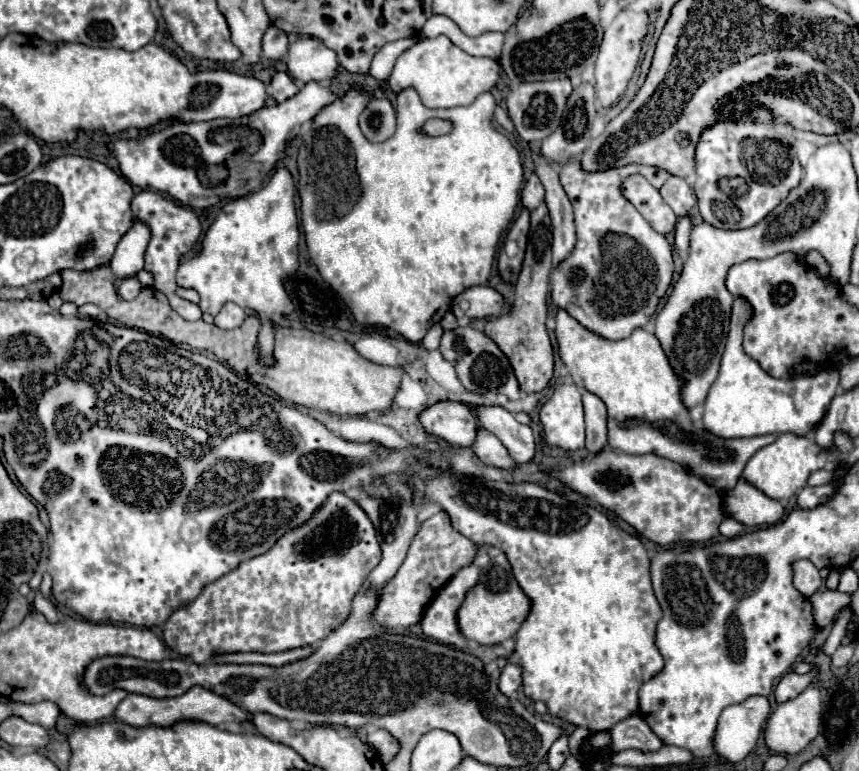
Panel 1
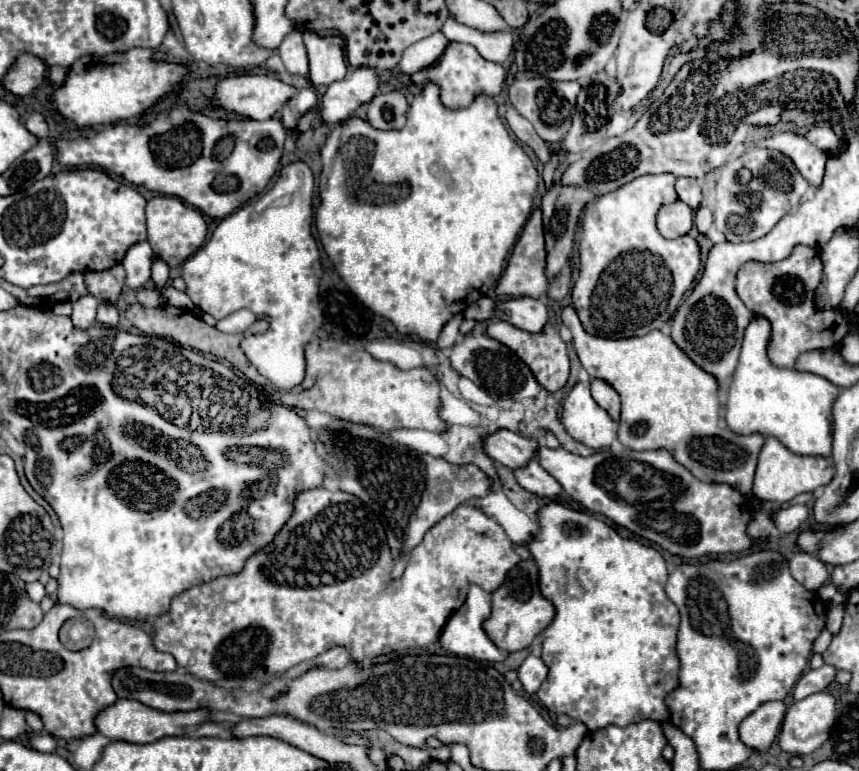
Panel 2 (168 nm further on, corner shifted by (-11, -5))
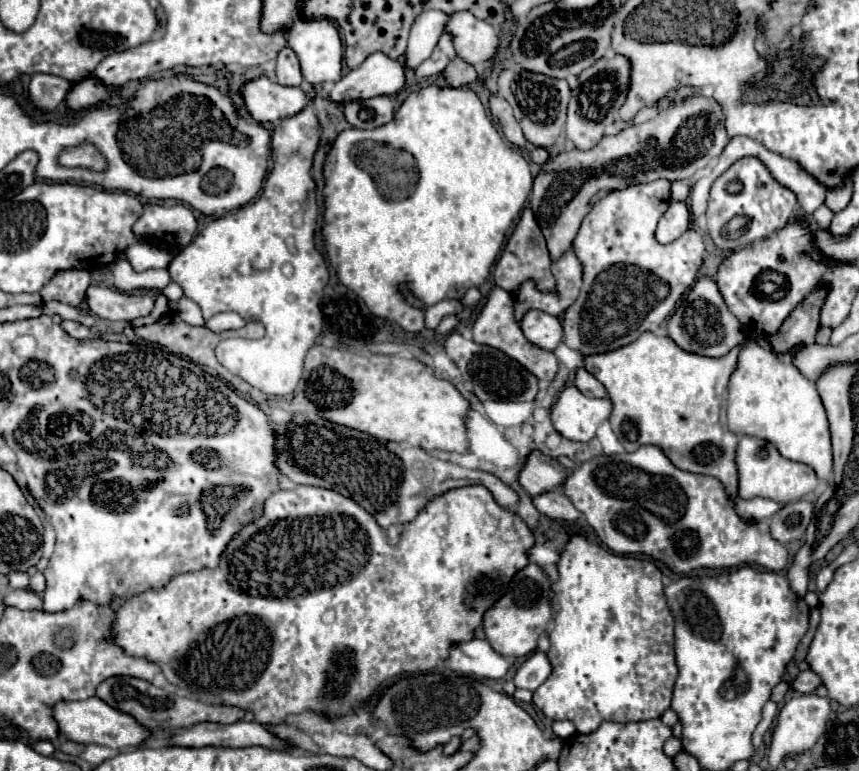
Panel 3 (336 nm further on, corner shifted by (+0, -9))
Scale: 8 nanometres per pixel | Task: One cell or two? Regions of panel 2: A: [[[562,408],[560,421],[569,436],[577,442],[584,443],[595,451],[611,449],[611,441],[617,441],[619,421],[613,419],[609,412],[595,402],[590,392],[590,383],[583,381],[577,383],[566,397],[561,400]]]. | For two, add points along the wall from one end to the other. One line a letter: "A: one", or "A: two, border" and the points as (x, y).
A: one

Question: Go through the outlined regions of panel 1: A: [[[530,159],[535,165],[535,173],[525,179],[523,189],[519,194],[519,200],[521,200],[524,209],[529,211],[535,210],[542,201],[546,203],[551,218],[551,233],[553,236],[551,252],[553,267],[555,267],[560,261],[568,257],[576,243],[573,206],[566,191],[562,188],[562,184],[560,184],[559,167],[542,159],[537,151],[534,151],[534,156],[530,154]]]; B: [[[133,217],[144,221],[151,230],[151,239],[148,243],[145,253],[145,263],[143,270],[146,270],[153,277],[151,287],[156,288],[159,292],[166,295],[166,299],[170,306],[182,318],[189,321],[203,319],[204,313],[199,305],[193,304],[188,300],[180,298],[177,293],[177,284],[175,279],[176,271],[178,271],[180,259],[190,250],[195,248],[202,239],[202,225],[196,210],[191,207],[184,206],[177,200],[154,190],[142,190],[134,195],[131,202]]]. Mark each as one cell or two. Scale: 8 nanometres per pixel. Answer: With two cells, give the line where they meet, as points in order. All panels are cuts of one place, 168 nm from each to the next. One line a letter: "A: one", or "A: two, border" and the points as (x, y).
A: two, border (535, 172), (544, 191), (544, 200)
B: one

